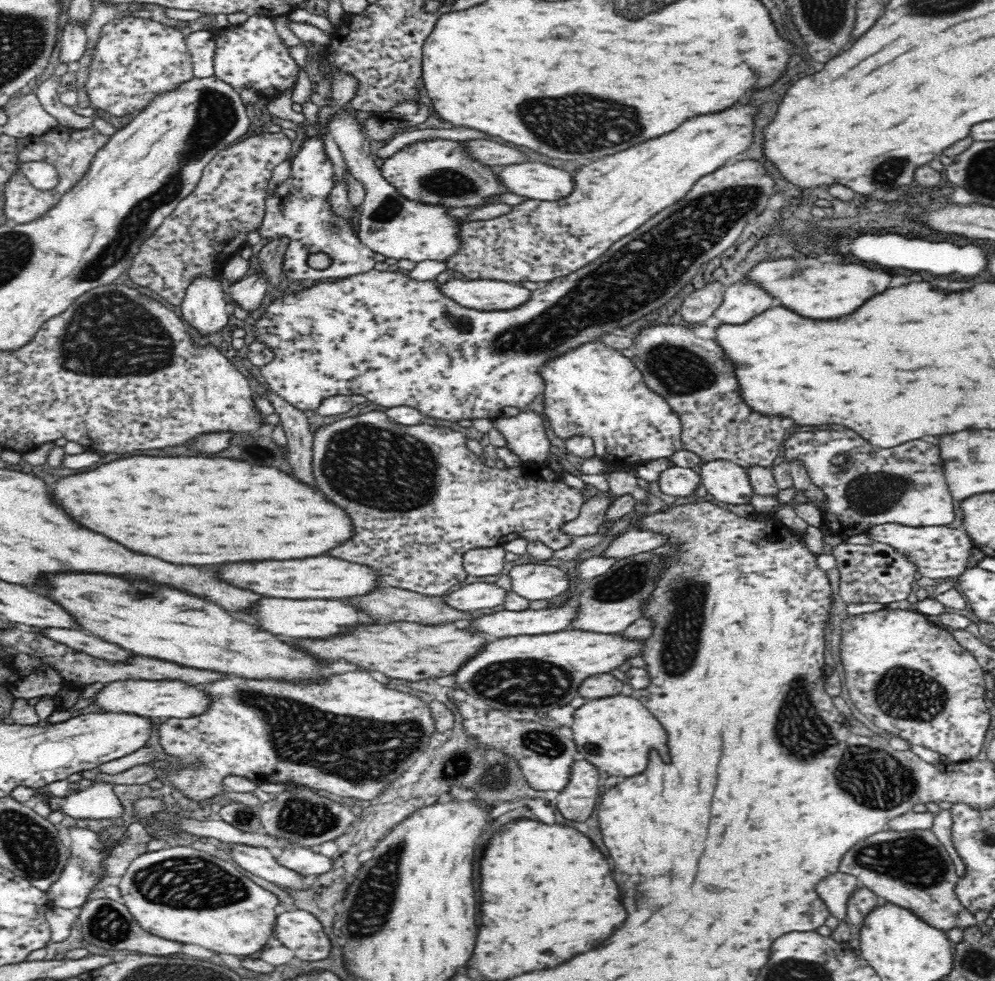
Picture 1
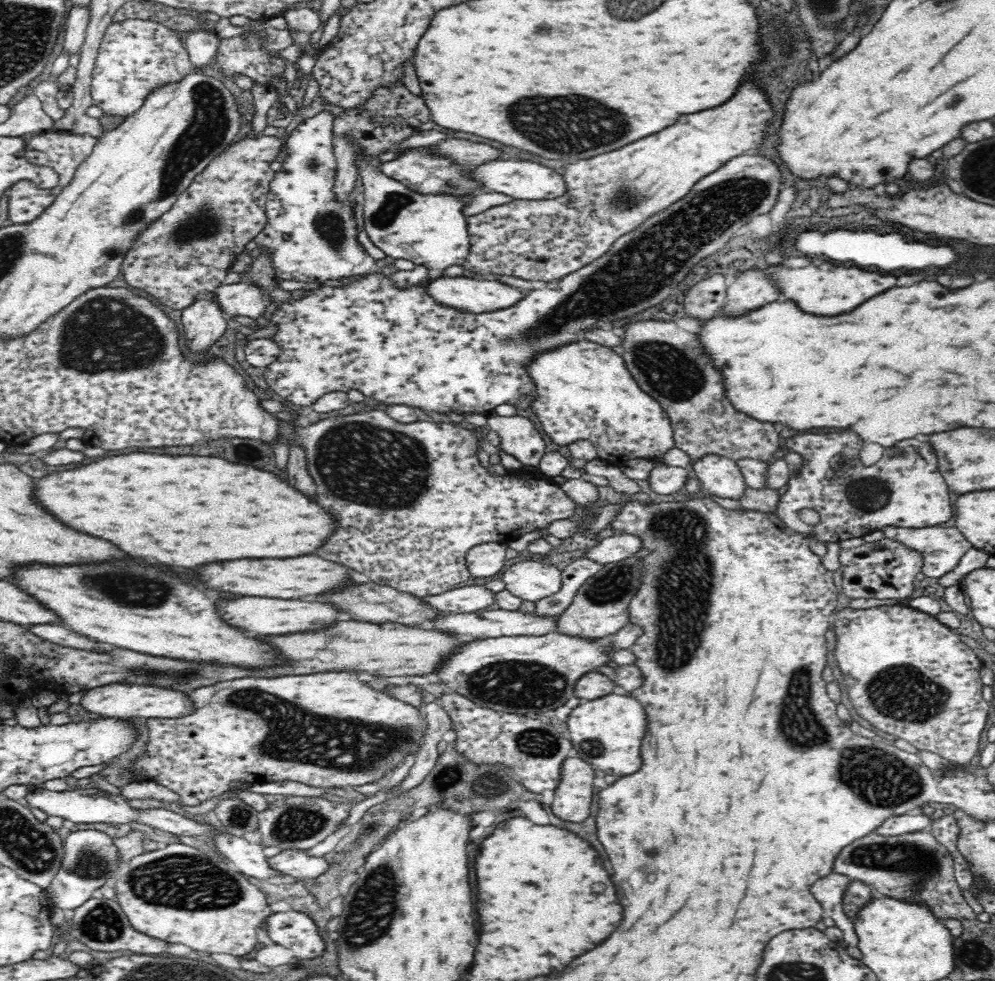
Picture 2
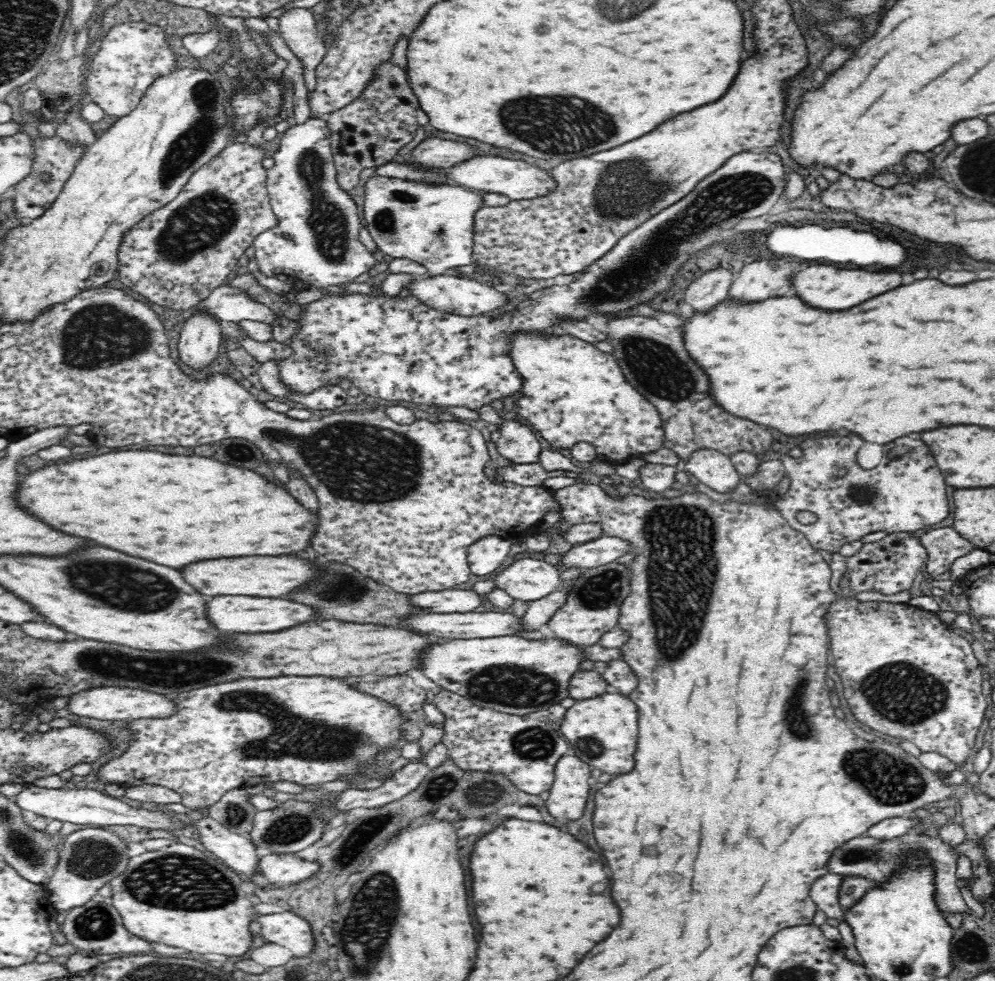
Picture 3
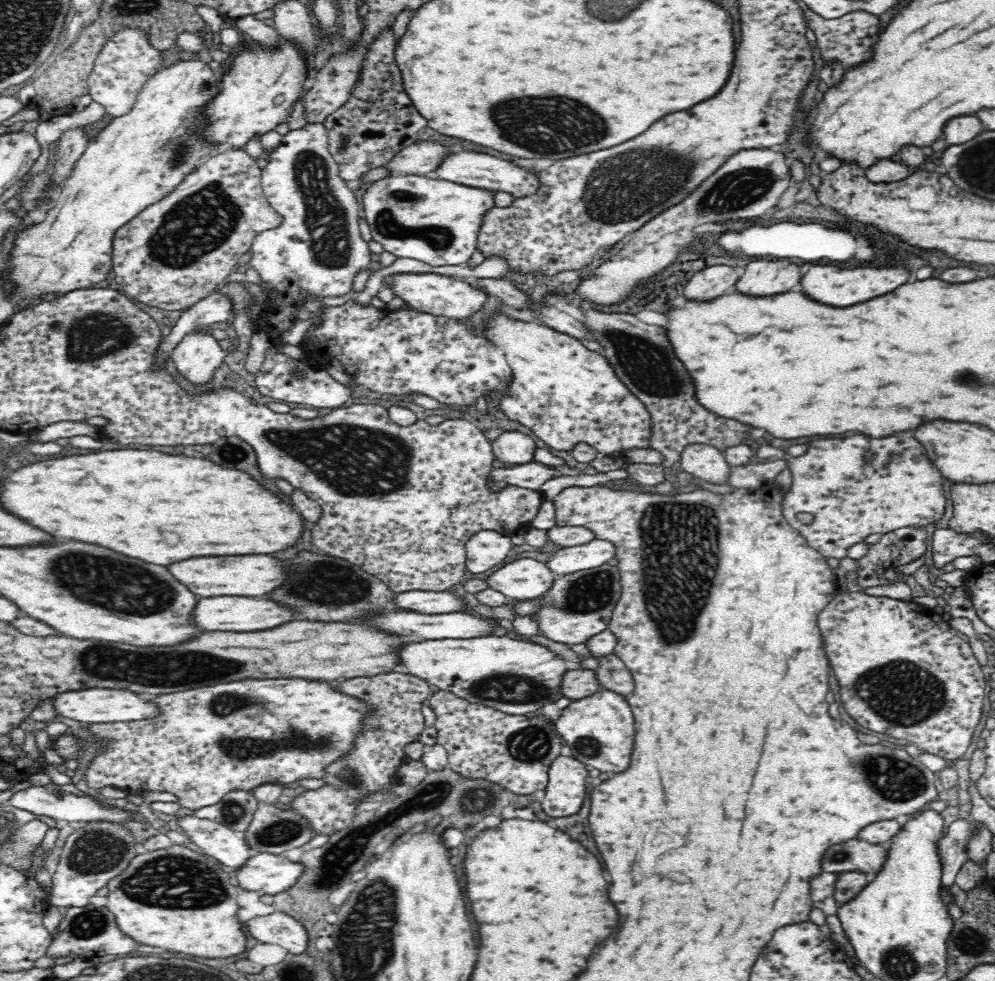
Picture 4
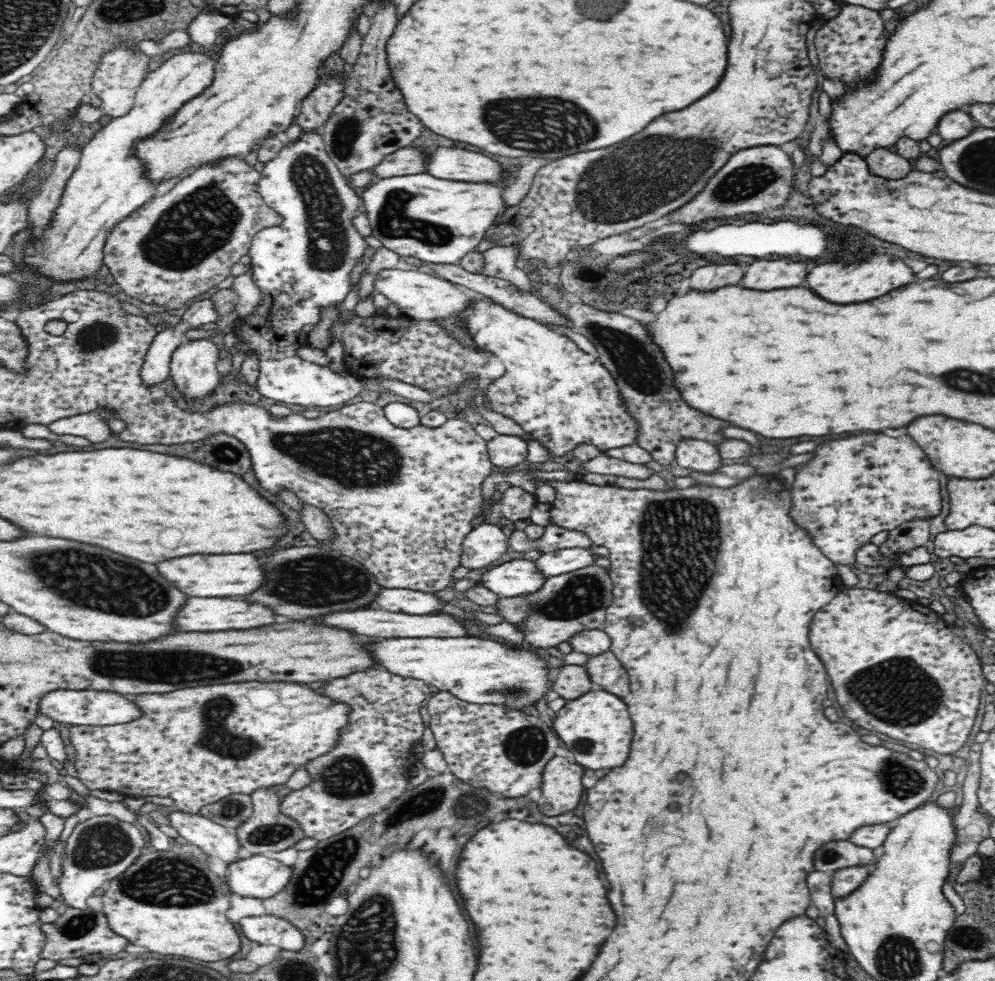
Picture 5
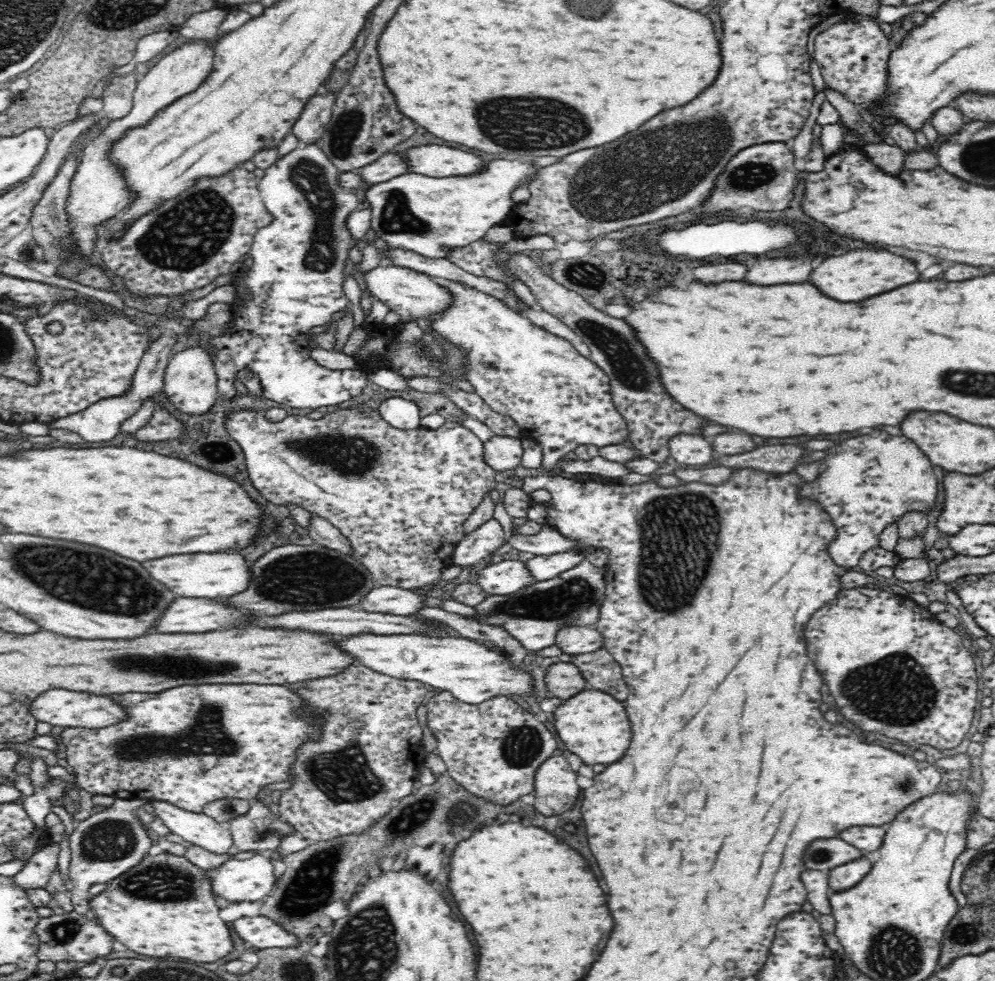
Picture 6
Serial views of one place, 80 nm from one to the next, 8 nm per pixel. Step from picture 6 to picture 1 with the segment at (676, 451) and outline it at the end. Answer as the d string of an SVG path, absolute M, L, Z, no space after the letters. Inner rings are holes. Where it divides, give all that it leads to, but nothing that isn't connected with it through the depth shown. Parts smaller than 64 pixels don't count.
M714 458L702 461L699 469L700 480L710 499L719 504L749 504L753 490L744 467Z

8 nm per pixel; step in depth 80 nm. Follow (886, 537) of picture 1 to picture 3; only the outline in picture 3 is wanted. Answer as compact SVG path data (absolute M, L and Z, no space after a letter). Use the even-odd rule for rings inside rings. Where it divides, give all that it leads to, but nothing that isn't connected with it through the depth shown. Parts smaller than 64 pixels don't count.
M951 527L920 531L921 543L928 551L926 568L930 576L942 574L952 566L956 558L974 552L977 547Z

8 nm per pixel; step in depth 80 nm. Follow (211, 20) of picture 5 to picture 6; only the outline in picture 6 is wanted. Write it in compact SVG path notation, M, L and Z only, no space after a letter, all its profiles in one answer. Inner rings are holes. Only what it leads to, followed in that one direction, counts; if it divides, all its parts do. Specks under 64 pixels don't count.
M222 9L197 10L190 15L180 27L176 28L180 35L188 40L196 38L212 38L221 30L218 28L220 22L226 18L226 11Z

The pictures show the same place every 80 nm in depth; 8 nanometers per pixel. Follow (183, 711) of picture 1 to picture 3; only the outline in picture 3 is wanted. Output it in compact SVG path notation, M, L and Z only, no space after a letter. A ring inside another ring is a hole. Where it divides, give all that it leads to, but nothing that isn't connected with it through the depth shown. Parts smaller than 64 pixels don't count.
M104 686L104 688L89 688L79 693L72 694L67 698L64 707L70 714L84 716L84 718L96 718L96 720L138 720L151 718L168 718L174 714L174 703L170 697L163 694L146 692L140 689L114 688L114 686Z

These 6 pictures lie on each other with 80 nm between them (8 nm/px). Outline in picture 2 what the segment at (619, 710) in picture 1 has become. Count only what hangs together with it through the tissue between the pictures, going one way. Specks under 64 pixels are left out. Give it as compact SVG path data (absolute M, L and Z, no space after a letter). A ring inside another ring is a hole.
M610 693L594 700L582 700L579 705L571 710L563 725L568 731L574 750L578 753L578 758L585 760L594 769L603 770L605 774L623 777L626 774L634 774L640 768L640 742L642 742L642 736L644 736L644 724L646 724L646 714L644 714L644 708L638 704L636 699L628 694Z

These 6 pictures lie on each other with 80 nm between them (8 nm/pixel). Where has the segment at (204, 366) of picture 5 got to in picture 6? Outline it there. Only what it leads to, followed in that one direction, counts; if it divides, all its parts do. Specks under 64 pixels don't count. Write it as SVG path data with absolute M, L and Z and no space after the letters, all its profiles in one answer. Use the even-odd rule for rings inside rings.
M200 346L187 348L178 352L169 360L166 370L164 370L164 386L161 391L166 394L170 404L180 413L190 417L198 417L208 413L217 395L217 376L212 365L212 357L204 348Z

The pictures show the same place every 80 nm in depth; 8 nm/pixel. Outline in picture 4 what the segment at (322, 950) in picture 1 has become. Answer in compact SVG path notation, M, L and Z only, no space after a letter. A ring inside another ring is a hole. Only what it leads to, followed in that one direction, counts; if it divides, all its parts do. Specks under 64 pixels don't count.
M275 911L266 916L250 918L244 924L257 942L280 945L288 950L289 956L306 952L306 929L288 914Z

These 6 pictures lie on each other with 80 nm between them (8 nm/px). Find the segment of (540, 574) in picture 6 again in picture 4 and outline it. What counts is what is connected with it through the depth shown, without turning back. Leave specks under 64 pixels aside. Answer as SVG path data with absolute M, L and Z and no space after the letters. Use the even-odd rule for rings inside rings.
M595 538L584 546L559 549L544 562L544 565L552 574L560 576L602 566L614 555L615 547L610 541Z

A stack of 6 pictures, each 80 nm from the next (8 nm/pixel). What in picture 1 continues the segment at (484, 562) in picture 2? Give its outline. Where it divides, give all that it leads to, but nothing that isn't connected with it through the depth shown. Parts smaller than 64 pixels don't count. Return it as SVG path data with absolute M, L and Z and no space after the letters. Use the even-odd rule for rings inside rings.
M502 545L470 550L463 556L464 568L470 576L499 574L504 566L506 552Z

